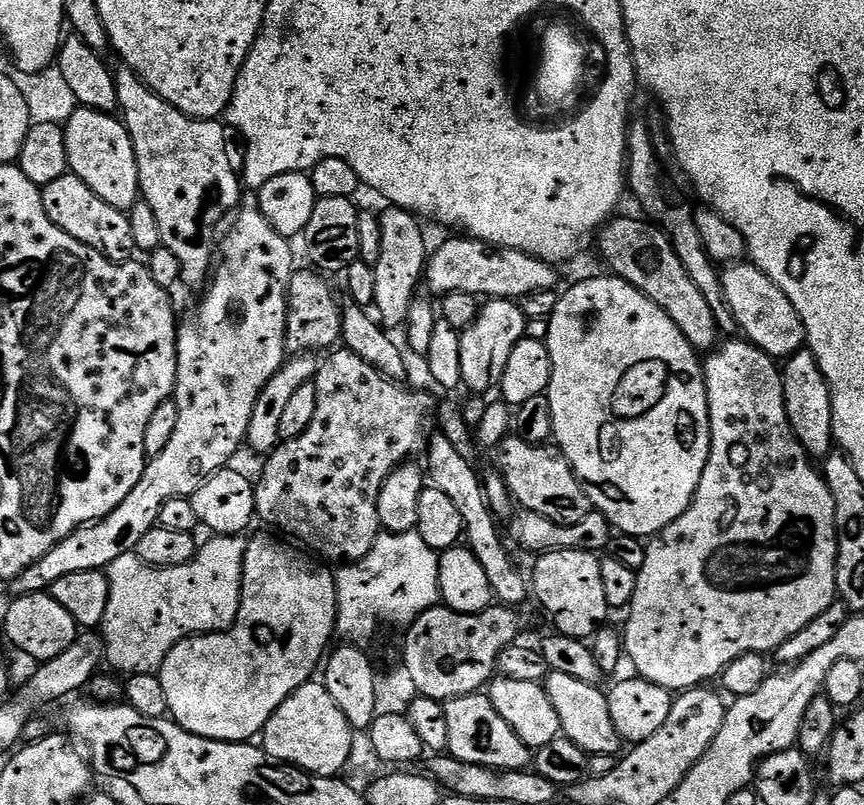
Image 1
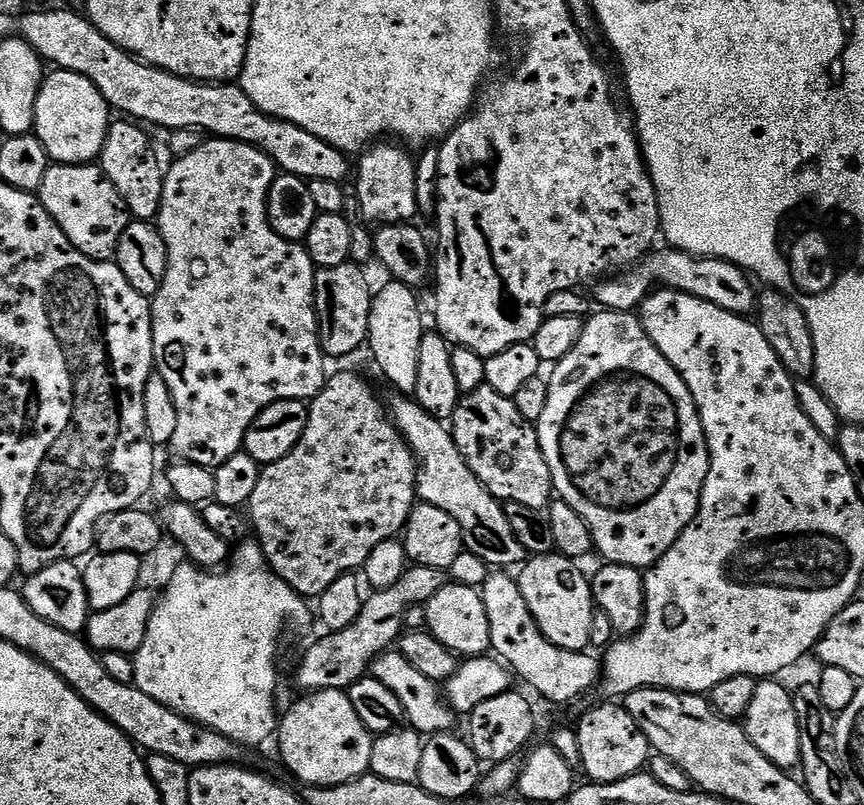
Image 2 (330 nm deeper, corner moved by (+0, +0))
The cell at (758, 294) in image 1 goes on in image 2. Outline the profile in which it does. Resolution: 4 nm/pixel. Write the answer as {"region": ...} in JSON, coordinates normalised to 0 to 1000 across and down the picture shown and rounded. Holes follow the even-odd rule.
{"region":[[[756,312],[740,328],[696,347],[689,354],[689,376],[706,388],[735,389],[756,359],[767,355],[779,363],[793,363],[803,370],[813,370],[813,375],[826,375],[826,380],[836,380],[836,385],[845,385],[855,393],[866,393],[869,383],[872,386],[876,381],[876,354],[868,347],[867,339],[853,328],[847,328],[844,323],[828,323],[824,318],[801,318],[796,313],[772,312]]]}

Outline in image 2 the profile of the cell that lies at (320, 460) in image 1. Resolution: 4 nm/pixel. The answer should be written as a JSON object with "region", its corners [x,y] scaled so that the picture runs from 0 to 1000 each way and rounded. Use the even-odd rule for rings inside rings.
{"region":[[[389,462],[385,467],[383,463],[375,473],[375,482],[359,499],[354,534],[350,539],[345,554],[340,554],[340,559],[336,559],[336,564],[331,564],[331,569],[302,580],[299,604],[294,604],[294,614],[289,614],[285,627],[285,640],[289,647],[291,660],[294,662],[302,683],[304,683],[306,694],[310,697],[315,709],[321,716],[326,717],[345,739],[353,743],[368,743],[375,737],[377,728],[391,723],[391,718],[420,707],[424,693],[428,693],[428,687],[433,684],[433,678],[438,678],[438,673],[455,670],[456,661],[444,656],[444,651],[459,651],[459,657],[463,658],[472,652],[475,639],[484,625],[484,612],[481,610],[483,585],[481,566],[477,563],[475,553],[468,548],[468,540],[458,533],[457,525],[451,520],[450,513],[447,511],[446,498],[443,502],[431,488],[429,480],[414,463]]]}

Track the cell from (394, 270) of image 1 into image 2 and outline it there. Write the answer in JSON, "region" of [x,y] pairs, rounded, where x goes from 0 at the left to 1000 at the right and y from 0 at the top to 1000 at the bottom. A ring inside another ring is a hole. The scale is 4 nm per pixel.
{"region":[[[449,350],[441,363],[439,359],[432,366],[428,385],[425,431],[431,432],[431,442],[441,465],[463,489],[480,488],[484,480],[484,435],[488,430],[493,404],[486,394],[486,378],[481,368],[483,364],[470,353]]]}

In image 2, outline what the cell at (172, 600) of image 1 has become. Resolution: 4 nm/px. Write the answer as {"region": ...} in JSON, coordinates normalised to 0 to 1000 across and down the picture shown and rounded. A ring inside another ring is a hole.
{"region":[[[282,673],[272,682],[271,699],[255,709],[237,708],[221,698],[213,698],[213,702],[200,713],[194,720],[194,732],[190,740],[184,742],[179,758],[169,783],[169,793],[164,802],[155,811],[157,822],[157,855],[164,857],[164,862],[174,862],[178,872],[188,872],[197,882],[207,884],[218,894],[223,894],[226,899],[233,899],[236,904],[248,907],[262,917],[266,917],[271,923],[279,927],[286,924],[306,924],[310,918],[318,916],[322,909],[322,884],[319,889],[319,809],[324,805],[324,789],[329,780],[352,780],[360,770],[363,770],[363,760],[356,757],[358,747],[345,739],[326,717],[321,716],[315,709],[309,696],[306,694],[306,686],[300,675]]]}

